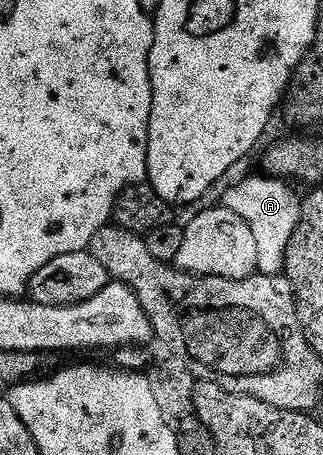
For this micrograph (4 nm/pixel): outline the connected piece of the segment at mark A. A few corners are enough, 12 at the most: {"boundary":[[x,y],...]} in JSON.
{"boundary":[[266,174],[221,200],[253,230],[257,269],[278,276],[301,218],[300,193]]}

